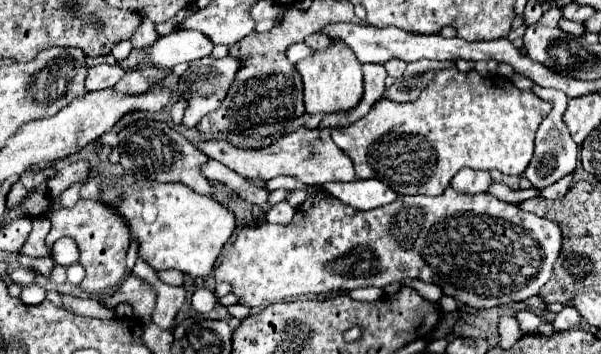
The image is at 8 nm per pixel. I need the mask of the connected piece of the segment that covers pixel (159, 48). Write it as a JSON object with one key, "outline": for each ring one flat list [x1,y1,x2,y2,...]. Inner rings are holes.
{"outline":[[176,30,168,36,158,38,158,42,152,48,146,48,144,54,132,50,130,56,122,62,122,68,134,70,142,58,148,58,156,66,168,68,168,66,176,66,180,62,192,62,192,60,204,58,212,52,212,48,214,48,214,44,202,32]]}

